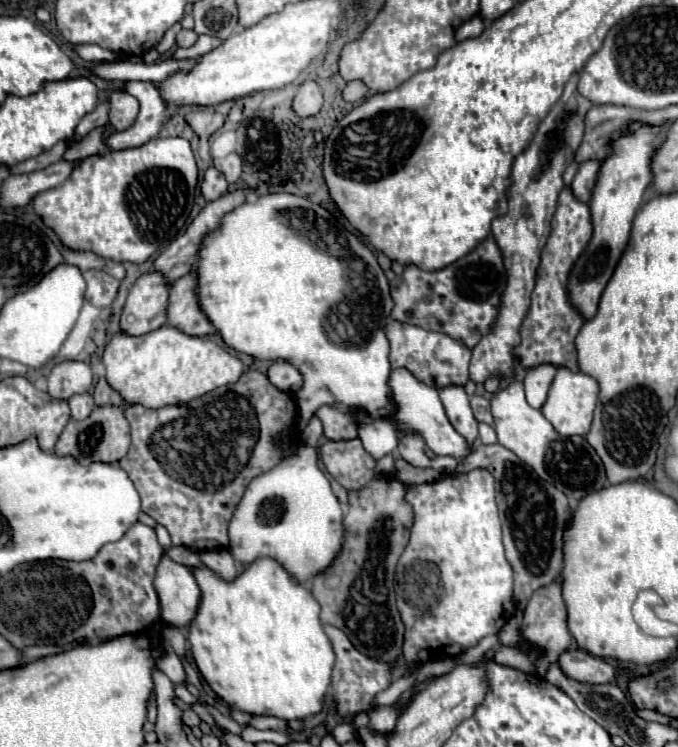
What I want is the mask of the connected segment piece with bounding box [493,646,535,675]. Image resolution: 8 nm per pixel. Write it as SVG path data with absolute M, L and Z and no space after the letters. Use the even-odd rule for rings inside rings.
M497 646L497 648L493 650L493 660L495 660L497 664L515 668L526 674L535 674L535 666L533 662L517 649Z

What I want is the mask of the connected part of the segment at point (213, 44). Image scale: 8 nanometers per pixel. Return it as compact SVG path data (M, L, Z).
M199 36L199 40L191 46L191 48L177 48L173 56L195 56L195 58L201 58L203 54L215 50L223 40L221 38L215 38L215 36Z

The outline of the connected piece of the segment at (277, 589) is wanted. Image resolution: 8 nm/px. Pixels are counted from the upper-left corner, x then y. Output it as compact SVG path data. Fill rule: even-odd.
M171 546L167 556L179 564L195 568L195 578L203 588L203 604L199 606L195 624L191 624L189 640L193 644L193 658L197 668L213 692L221 696L229 706L255 716L275 716L291 722L319 714L323 708L325 692L331 684L335 654L323 632L319 620L319 604L311 592L295 584L285 568L271 558L255 560L255 564L247 566L247 570L237 580L225 582L213 570L209 570L201 562L199 554L191 548Z

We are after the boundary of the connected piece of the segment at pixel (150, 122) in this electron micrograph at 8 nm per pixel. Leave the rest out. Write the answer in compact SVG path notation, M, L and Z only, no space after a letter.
M127 82L125 90L141 104L135 124L125 132L115 132L107 138L111 150L137 148L159 136L165 122L173 116L173 108L161 98L159 90L151 82Z

